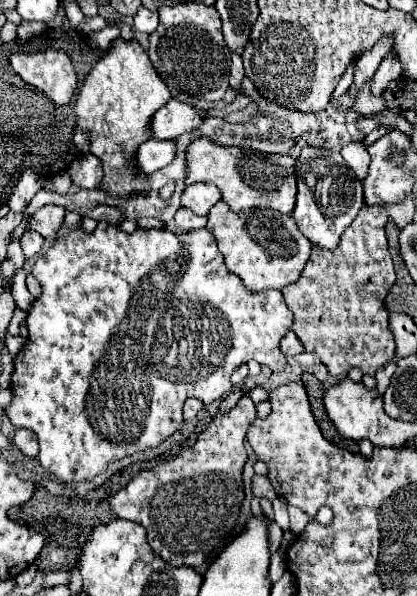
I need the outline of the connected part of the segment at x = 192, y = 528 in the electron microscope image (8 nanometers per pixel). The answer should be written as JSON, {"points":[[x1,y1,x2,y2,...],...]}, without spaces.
{"points":[[244,395,234,409,216,415,198,441,180,451,174,459,138,473,120,489,112,507,120,519,142,525,148,533,148,545,170,565,200,567,210,555,218,555,238,535,236,521,244,501,242,471,248,461,244,439,256,419,256,407]]}

